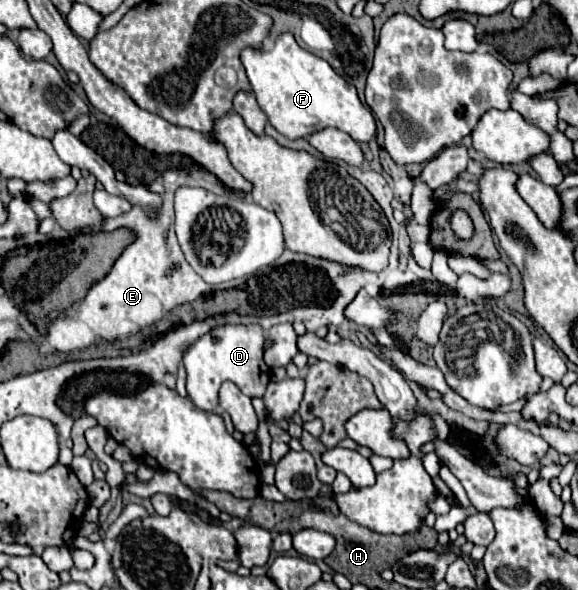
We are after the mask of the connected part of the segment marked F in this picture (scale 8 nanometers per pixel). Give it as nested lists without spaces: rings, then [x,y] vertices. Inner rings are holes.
[[[283,32],[273,44],[271,50],[245,48],[241,52],[241,64],[261,110],[275,130],[287,138],[305,138],[315,130],[333,126],[357,142],[369,142],[375,136],[377,126],[371,110],[359,100],[355,86],[345,82],[327,60],[303,50],[291,32]]]

